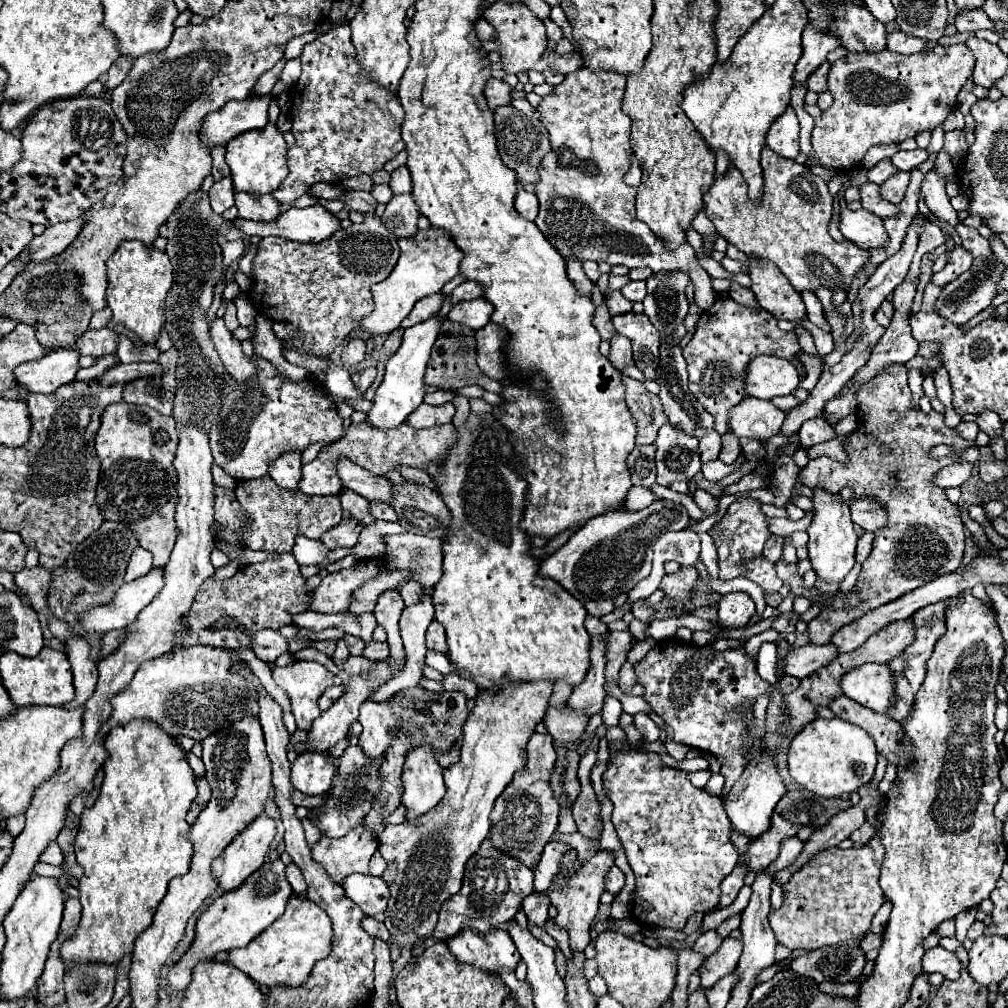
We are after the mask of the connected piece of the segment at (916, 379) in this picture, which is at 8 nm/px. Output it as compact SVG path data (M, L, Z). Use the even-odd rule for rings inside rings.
M909 369L909 387L911 387L911 393L913 393L913 403L919 405L919 399L923 395L923 373L919 369Z

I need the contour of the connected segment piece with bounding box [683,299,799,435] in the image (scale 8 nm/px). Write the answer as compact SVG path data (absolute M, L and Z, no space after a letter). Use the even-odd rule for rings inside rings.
M733 299L715 301L713 307L701 313L693 339L685 345L683 357L687 359L689 389L697 401L715 417L715 431L727 433L729 409L745 397L745 369L757 355L781 355L793 359L799 351L797 337L777 327L777 319L765 309L749 309Z

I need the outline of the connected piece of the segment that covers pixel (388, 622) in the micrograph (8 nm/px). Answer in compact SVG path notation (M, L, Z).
M389 589L387 593L383 593L377 601L377 607L373 611L375 619L379 625L385 627L387 631L387 643L391 647L391 663L395 663L395 667L401 667L405 663L405 651L403 651L403 641L399 635L399 615L403 611L403 599L397 591Z

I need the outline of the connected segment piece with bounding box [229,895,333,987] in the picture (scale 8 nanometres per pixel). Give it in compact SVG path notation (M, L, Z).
M297 895L289 899L285 913L269 929L257 935L247 947L233 949L229 953L229 963L247 973L259 985L299 987L307 981L313 965L331 953L332 936L327 913L317 903Z

